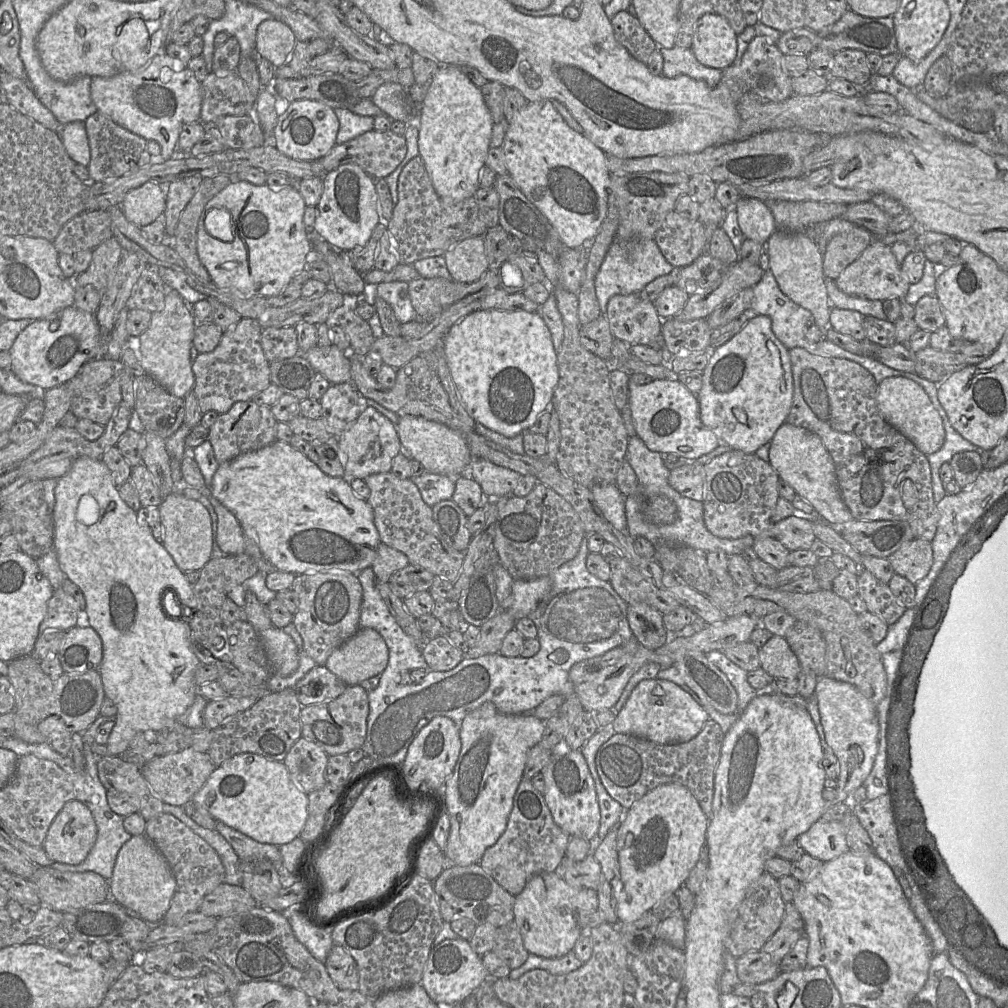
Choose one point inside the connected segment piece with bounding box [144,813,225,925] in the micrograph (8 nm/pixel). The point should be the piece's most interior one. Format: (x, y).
(198, 870)

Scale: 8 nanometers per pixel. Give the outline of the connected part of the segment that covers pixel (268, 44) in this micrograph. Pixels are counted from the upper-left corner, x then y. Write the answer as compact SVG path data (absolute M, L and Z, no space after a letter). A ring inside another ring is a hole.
M264 20L258 26L256 56L267 59L275 68L287 62L295 44L294 33L288 25L279 20Z

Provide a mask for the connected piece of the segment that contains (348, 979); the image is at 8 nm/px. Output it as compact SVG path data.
M334 944L324 964L339 989L358 990L359 976L356 962L343 947Z

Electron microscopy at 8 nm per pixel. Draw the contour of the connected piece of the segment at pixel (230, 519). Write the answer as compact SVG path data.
M209 498L217 514L217 543L226 555L239 555L245 552L244 531L235 515L216 498Z

